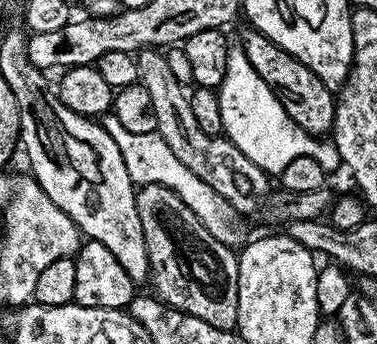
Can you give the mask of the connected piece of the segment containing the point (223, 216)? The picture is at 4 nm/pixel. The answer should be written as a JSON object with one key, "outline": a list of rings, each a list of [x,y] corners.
{"outline":[[[113,114],[104,115],[101,123],[113,138],[113,142],[117,142],[117,150],[121,150],[121,158],[125,158],[129,178],[135,185],[160,184],[173,190],[181,198],[181,202],[185,202],[185,206],[189,206],[189,210],[197,214],[197,218],[207,227],[209,234],[213,234],[213,238],[217,238],[222,244],[232,246],[240,243],[239,228],[231,221],[233,211],[230,205],[205,182],[197,178],[192,170],[185,168],[184,163],[173,154],[172,150],[169,150],[169,146],[165,144],[157,131],[149,134],[133,134],[130,130],[125,130],[125,126],[121,126],[121,122],[117,122]]]}

